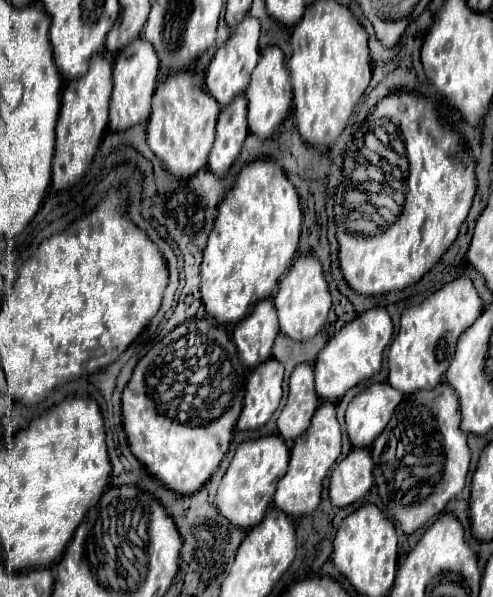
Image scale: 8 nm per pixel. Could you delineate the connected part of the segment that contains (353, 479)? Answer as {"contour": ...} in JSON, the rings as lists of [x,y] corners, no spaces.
{"contour":[[[355,448],[341,460],[329,480],[329,498],[335,506],[345,508],[361,500],[373,486],[373,460],[369,450]]]}

